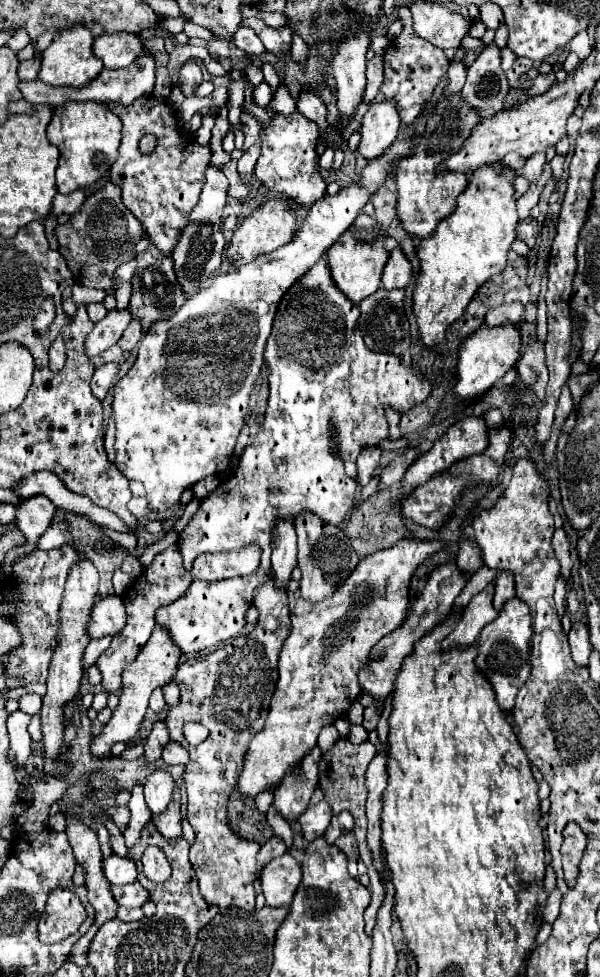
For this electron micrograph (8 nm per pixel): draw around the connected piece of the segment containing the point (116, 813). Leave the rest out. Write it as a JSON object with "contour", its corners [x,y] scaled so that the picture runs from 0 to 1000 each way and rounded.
{"contour":[[[203,825],[203,827],[183,827],[177,833],[190,839],[190,843],[193,843],[203,852],[213,847],[213,841],[217,841],[217,829],[213,829],[210,825]]]}

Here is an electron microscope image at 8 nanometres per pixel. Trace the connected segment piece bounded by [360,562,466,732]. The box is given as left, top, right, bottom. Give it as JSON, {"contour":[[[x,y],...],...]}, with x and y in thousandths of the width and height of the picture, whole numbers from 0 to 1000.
{"contour":[[[750,575],[750,577],[733,579],[730,583],[723,583],[720,590],[710,596],[710,602],[703,604],[703,608],[687,618],[687,626],[680,628],[677,637],[663,645],[640,651],[640,655],[633,655],[627,659],[627,663],[620,663],[617,680],[600,688],[600,702],[630,716],[630,723],[617,723],[617,725],[607,727],[607,741],[603,743],[613,749],[620,749],[627,745],[630,725],[637,725],[640,714],[657,706],[657,696],[663,692],[663,686],[667,686],[673,673],[687,669],[687,663],[690,663],[693,655],[707,653],[713,647],[720,647],[720,643],[727,643],[733,637],[740,637],[747,633],[747,628],[753,624],[753,618],[757,618],[757,612],[770,606],[773,600],[777,600],[777,590],[760,581],[760,575]]]}

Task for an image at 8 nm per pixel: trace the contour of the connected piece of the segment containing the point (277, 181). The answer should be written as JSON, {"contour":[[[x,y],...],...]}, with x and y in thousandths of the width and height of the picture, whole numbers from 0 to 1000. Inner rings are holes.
{"contour":[[[403,115],[400,119],[407,149],[403,156],[413,156],[423,147],[433,147],[433,162],[427,166],[427,182],[447,190],[450,194],[477,199],[493,209],[520,209],[540,201],[543,186],[530,176],[530,158],[527,158],[527,143],[530,143],[530,129],[527,125],[513,123],[500,115],[487,117],[457,117],[447,129],[420,119],[417,115]]]}

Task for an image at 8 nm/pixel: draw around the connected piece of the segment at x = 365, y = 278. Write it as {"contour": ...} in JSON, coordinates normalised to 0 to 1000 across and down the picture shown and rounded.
{"contour":[[[600,219],[593,223],[593,229],[587,229],[587,233],[580,233],[580,237],[573,237],[573,242],[567,242],[567,246],[553,250],[553,254],[547,254],[543,258],[557,289],[590,311],[600,311],[600,307],[607,307],[610,303],[623,301],[633,295],[633,282],[647,266],[640,246],[643,246],[640,233],[630,231],[620,221]]]}

